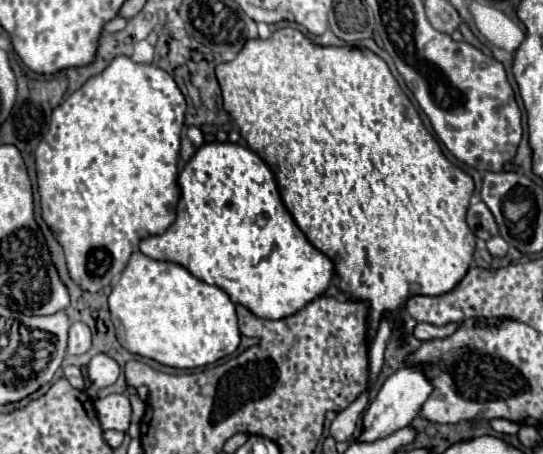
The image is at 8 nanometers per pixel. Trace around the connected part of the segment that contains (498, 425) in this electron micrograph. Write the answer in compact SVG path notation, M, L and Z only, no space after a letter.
M492 420L490 422L490 426L492 426L492 430L494 432L500 432L500 434L508 434L508 436L512 436L512 434L516 434L518 432L518 424L514 424L514 422L510 422L510 420Z

